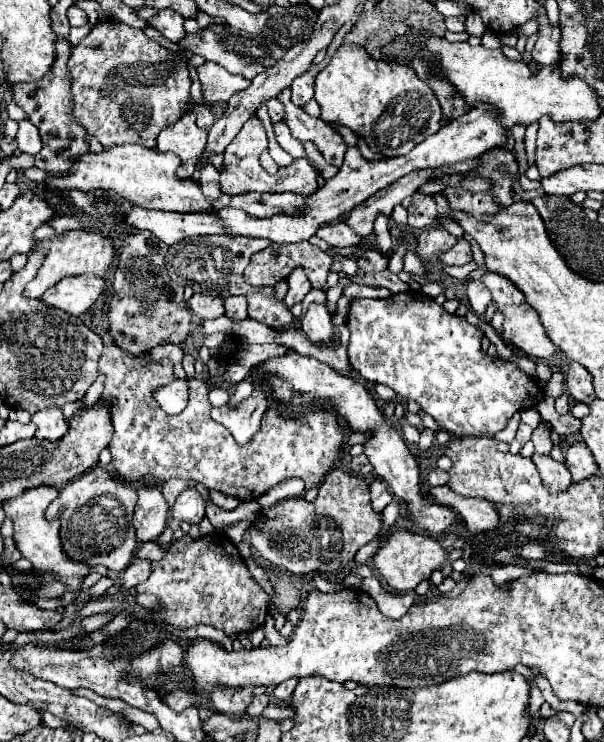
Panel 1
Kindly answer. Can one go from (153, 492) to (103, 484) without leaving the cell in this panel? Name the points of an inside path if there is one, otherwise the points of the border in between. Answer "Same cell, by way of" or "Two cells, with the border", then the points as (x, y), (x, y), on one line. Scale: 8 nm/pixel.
Two cells, with the border (137, 487), (138, 501), (132, 516), (132, 526), (135, 526), (138, 546)

